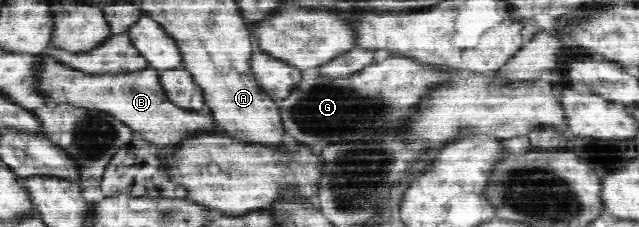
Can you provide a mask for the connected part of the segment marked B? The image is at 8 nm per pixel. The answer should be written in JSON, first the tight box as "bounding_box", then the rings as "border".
{"bounding_box":[42,56,227,146],"border":[[[49,56],[45,62],[42,75],[43,89],[50,103],[62,103],[69,101],[75,105],[87,105],[91,108],[103,108],[119,116],[127,126],[133,130],[141,130],[143,136],[147,136],[151,142],[173,146],[182,146],[183,142],[207,134],[227,134],[227,129],[221,127],[221,123],[210,112],[199,112],[199,109],[183,108],[169,100],[166,90],[161,82],[160,71],[155,68],[147,68],[135,74],[125,76],[87,76],[83,72],[63,66]]]}

